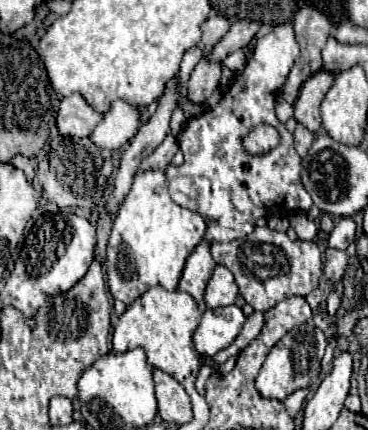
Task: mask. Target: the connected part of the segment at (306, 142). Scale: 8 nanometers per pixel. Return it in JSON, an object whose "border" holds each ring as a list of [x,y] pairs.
{"border":[[[302,124],[296,126],[296,132],[294,132],[294,146],[296,146],[296,152],[300,154],[300,158],[304,158],[310,150],[314,142],[314,134],[310,130],[306,130]]]}

